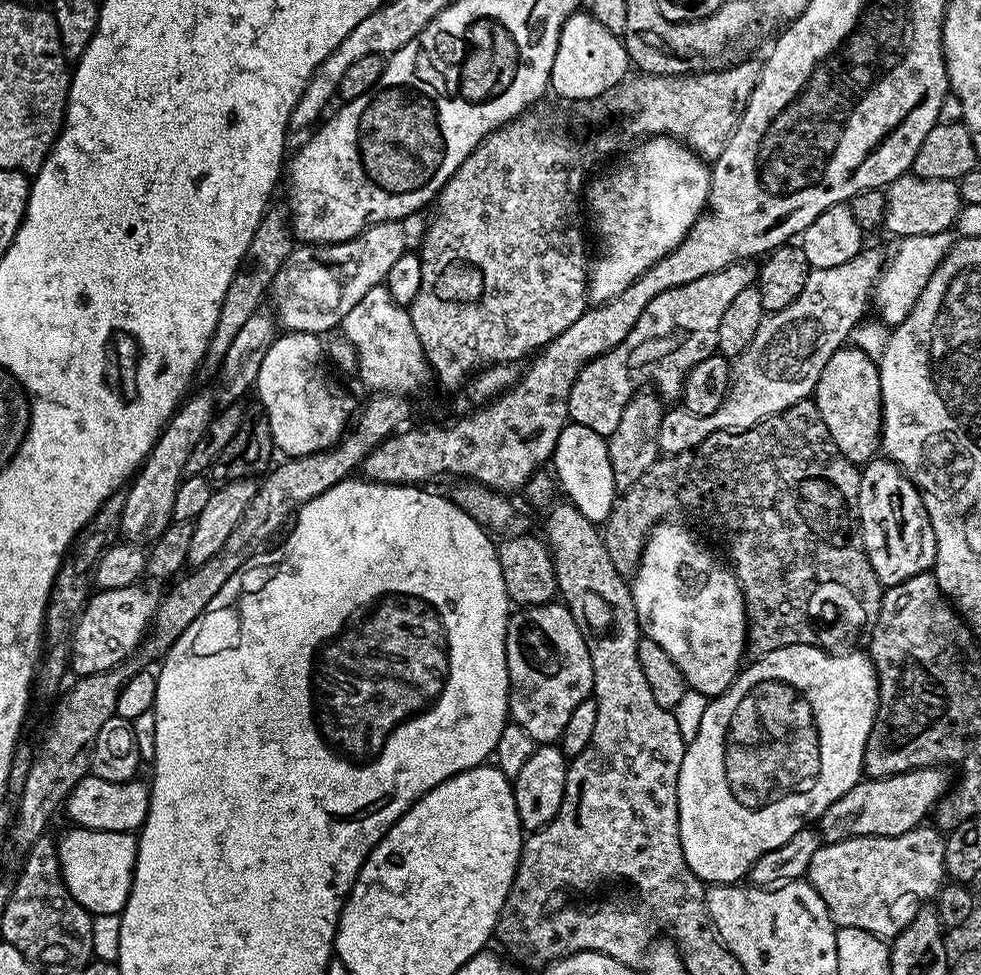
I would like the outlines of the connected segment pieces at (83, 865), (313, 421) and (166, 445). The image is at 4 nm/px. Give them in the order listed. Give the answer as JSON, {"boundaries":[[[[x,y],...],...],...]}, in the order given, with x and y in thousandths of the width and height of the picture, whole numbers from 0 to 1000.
{"boundaries":[[[[75,847],[58,863],[61,894],[65,907],[81,928],[91,938],[121,938],[126,934],[135,912],[136,892],[139,889],[140,858],[124,852],[96,852]]],[[[294,338],[282,344],[275,355],[267,370],[267,379],[263,379],[259,402],[265,405],[265,414],[269,417],[267,426],[275,437],[277,454],[284,463],[285,459],[290,463],[291,469],[340,459],[356,438],[359,410],[351,406],[337,385],[332,372],[332,353],[323,342]]],[[[215,401],[198,402],[185,413],[175,430],[167,436],[158,457],[143,477],[143,483],[139,485],[129,502],[126,522],[122,528],[122,544],[127,555],[144,560],[154,559],[176,534],[177,511],[181,507],[185,492],[189,489],[190,470],[194,470],[194,462],[202,457],[202,449],[210,445],[210,437],[214,437],[222,418]]]]}

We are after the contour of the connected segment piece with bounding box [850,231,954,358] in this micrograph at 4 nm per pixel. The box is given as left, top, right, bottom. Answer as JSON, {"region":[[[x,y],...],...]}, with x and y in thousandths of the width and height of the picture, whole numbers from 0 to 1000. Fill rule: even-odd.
{"region":[[[964,237],[948,240],[947,242],[924,242],[914,249],[917,251],[914,252],[913,259],[910,263],[906,262],[904,264],[891,296],[891,320],[893,316],[894,322],[905,333],[896,332],[895,329],[888,328],[888,326],[882,327],[874,332],[872,338],[869,339],[866,346],[867,356],[878,357],[883,364],[890,367],[895,367],[900,363],[901,357],[905,354],[906,334],[918,332],[928,322],[928,318],[936,310],[940,297],[944,297],[952,277],[962,268],[962,262],[970,253],[972,249],[972,242],[970,241],[969,237]]]}

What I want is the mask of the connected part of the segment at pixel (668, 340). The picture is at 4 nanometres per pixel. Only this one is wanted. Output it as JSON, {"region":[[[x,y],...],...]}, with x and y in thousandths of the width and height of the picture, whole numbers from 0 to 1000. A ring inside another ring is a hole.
{"region":[[[770,270],[739,271],[736,277],[721,279],[716,285],[707,285],[707,289],[668,304],[635,351],[606,367],[591,381],[581,400],[578,430],[619,449],[630,441],[634,421],[657,396],[664,395],[678,411],[692,411],[699,384],[732,358],[732,334],[736,322],[740,322],[740,314],[756,297],[768,294],[772,283]]]}

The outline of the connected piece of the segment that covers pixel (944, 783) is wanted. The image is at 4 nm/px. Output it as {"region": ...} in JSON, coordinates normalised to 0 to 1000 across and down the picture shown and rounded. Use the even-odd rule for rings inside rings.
{"region":[[[961,787],[933,788],[910,796],[878,799],[850,827],[840,832],[834,841],[834,852],[843,865],[876,857],[914,857],[943,844],[946,832],[953,830],[965,817],[968,800]]]}

